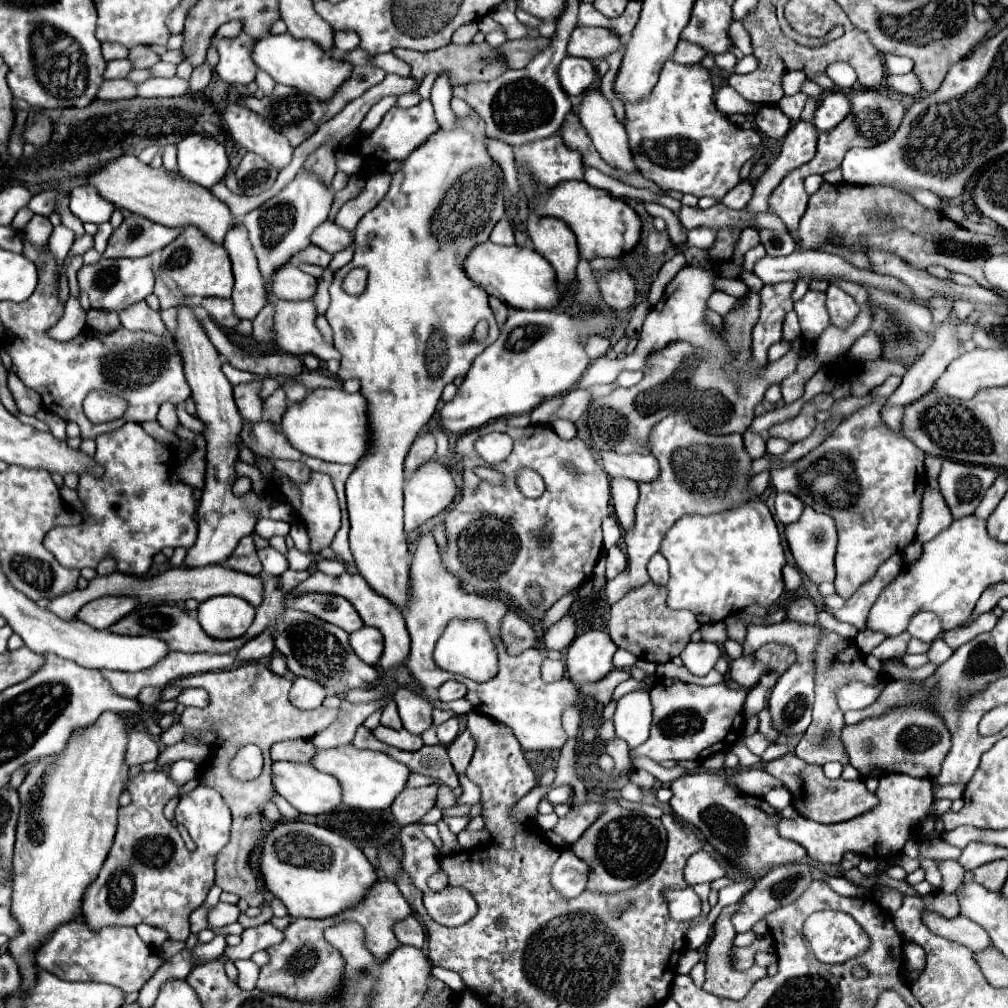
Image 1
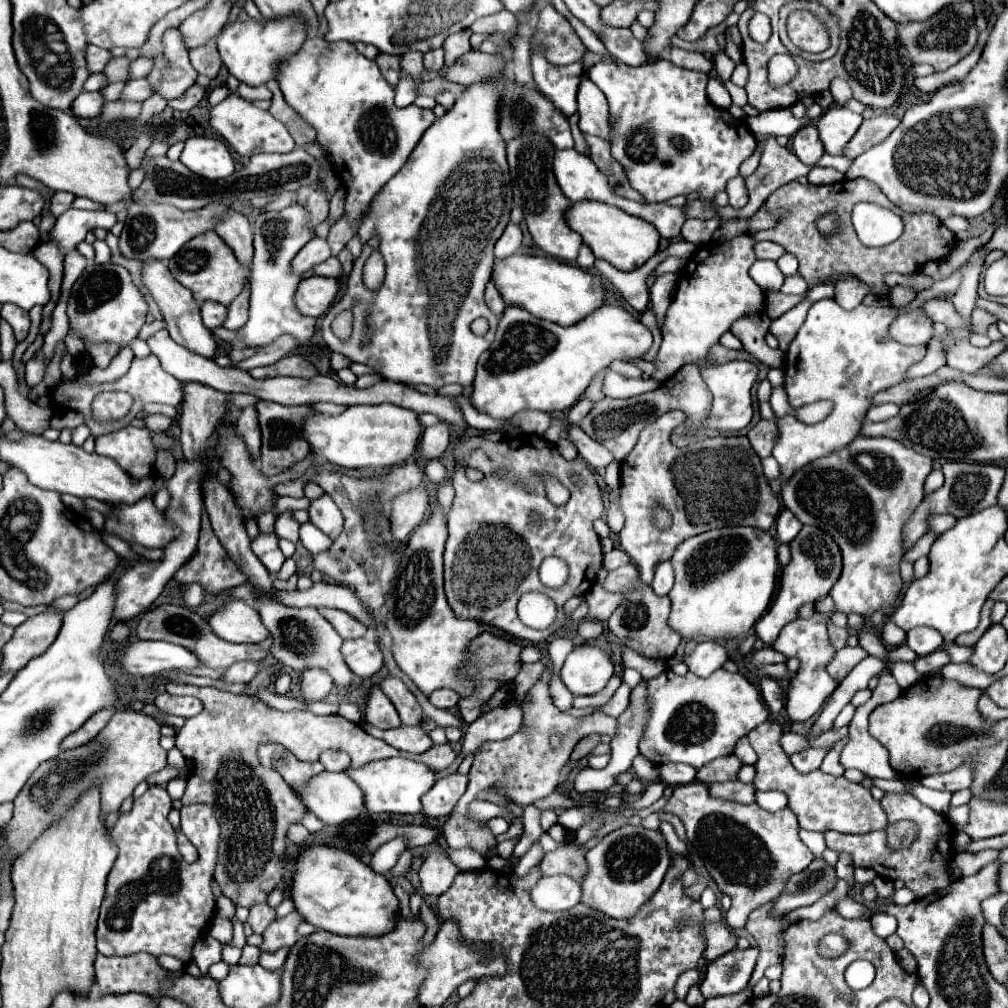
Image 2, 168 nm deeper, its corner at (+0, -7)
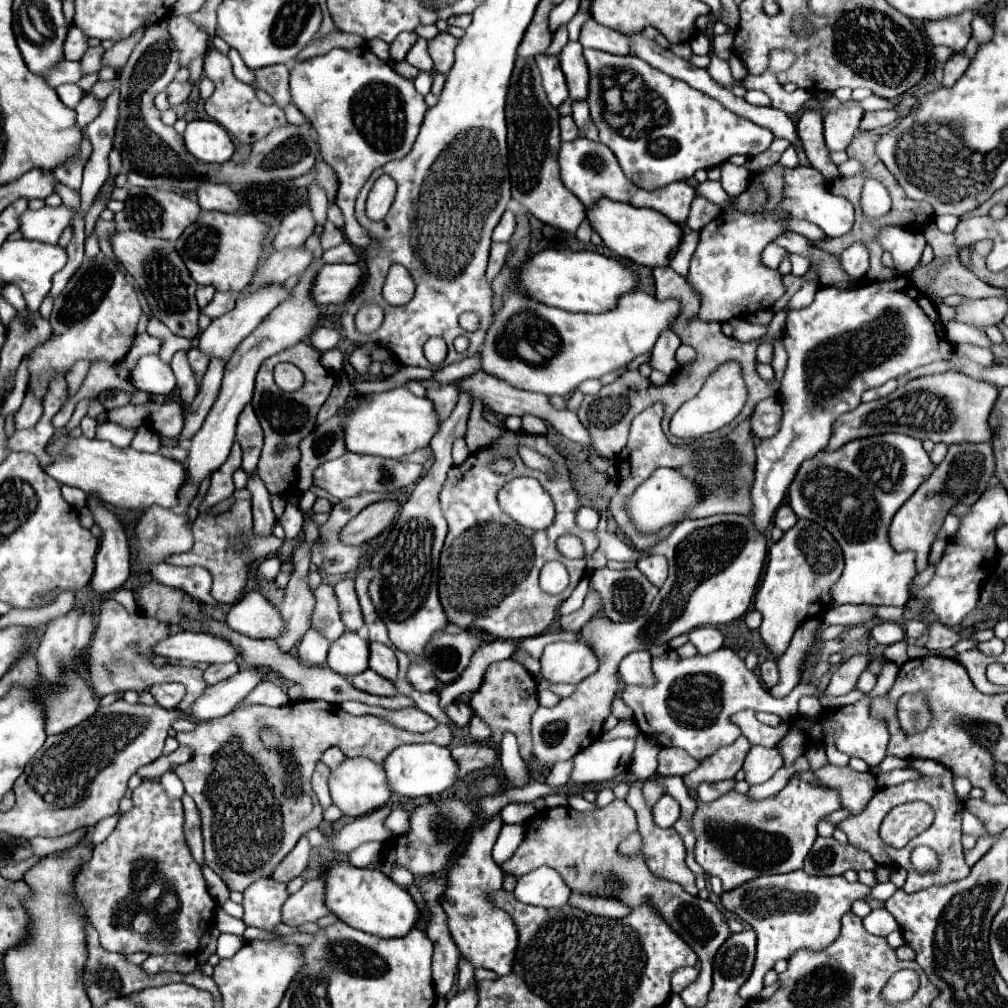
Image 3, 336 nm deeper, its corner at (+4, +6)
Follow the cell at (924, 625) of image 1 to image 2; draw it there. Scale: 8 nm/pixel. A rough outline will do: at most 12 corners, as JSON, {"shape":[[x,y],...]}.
{"shape":[[930,627],[908,631],[906,645],[920,657],[934,653],[944,643]]}

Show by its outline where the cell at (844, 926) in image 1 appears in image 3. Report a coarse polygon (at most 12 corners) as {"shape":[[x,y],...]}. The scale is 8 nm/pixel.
{"shape":[[804,870],[762,876],[722,894],[758,934],[750,978],[798,948],[822,950],[850,904],[870,892]]}

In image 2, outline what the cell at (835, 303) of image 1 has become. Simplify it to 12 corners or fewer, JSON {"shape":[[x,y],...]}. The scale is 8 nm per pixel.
{"shape":[[854,275],[836,283],[836,303],[854,309],[870,293]]}

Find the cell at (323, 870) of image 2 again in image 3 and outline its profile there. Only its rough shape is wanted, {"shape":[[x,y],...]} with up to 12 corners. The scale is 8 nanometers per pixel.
{"shape":[[330,862],[326,908],[348,926],[404,936],[420,912],[380,870]]}

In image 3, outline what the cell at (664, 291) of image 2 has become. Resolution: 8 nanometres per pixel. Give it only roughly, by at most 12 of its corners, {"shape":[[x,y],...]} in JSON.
{"shape":[[664,330],[654,344],[650,366],[666,376],[678,370],[674,352],[680,338]]}

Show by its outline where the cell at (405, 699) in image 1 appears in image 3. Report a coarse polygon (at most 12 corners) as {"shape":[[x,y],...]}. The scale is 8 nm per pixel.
{"shape":[[372,642],[370,668],[394,682],[398,674],[394,650]]}

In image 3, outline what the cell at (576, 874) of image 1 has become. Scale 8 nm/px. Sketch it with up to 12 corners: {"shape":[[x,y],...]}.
{"shape":[[548,866],[518,878],[514,896],[554,908],[570,898],[564,878]]}

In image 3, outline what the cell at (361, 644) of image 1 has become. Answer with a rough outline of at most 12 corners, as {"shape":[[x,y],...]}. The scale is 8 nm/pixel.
{"shape":[[344,632],[328,652],[328,668],[356,676],[368,668],[370,642]]}

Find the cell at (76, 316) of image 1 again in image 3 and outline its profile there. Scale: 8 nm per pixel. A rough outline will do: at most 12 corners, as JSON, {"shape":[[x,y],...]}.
{"shape":[[26,390],[16,428],[32,428],[42,418],[42,402]]}

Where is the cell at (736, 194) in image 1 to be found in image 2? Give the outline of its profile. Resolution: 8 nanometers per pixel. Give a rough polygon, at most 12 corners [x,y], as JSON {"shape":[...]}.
{"shape":[[740,175],[726,185],[730,205],[740,209],[748,203],[748,189]]}

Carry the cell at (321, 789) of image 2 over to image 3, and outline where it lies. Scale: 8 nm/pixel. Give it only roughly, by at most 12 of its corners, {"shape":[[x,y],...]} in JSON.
{"shape":[[344,758],[328,778],[332,804],[364,816],[390,800],[382,766]]}

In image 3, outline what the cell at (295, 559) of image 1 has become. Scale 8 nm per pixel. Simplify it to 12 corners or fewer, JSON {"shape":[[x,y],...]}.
{"shape":[[268,556],[260,562],[258,574],[274,578],[282,560],[278,556]]}

